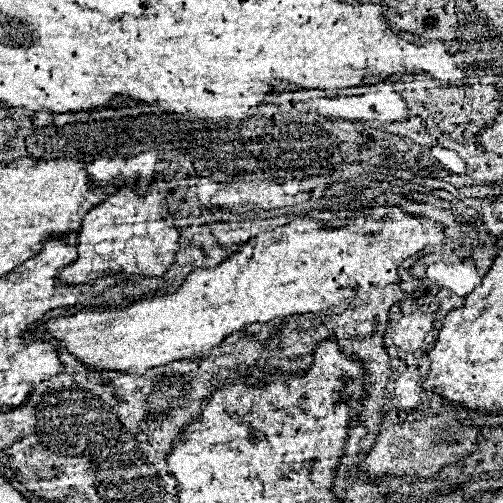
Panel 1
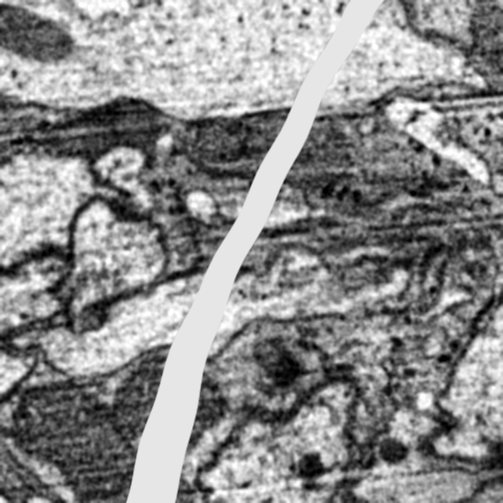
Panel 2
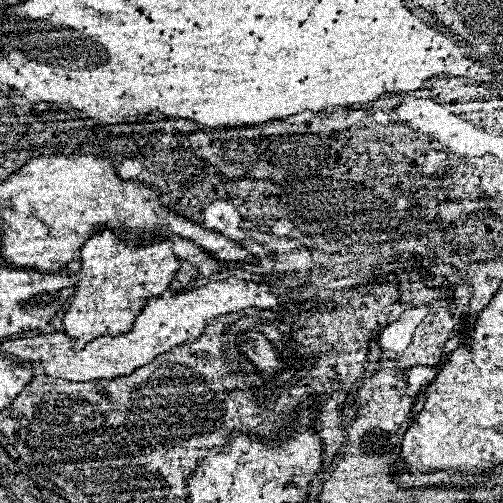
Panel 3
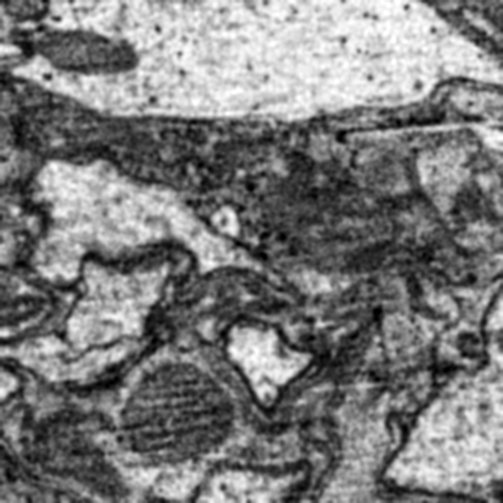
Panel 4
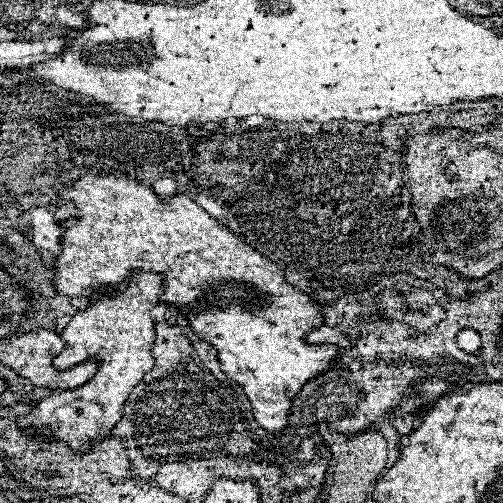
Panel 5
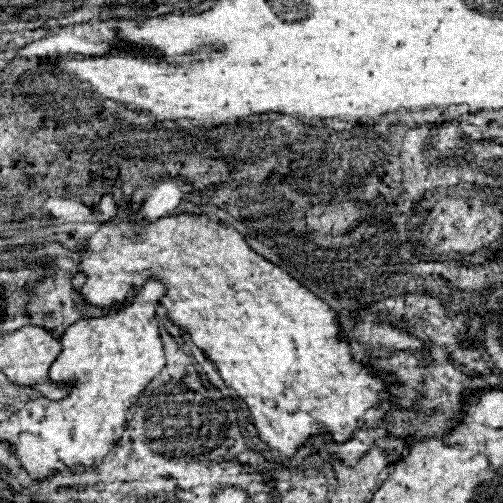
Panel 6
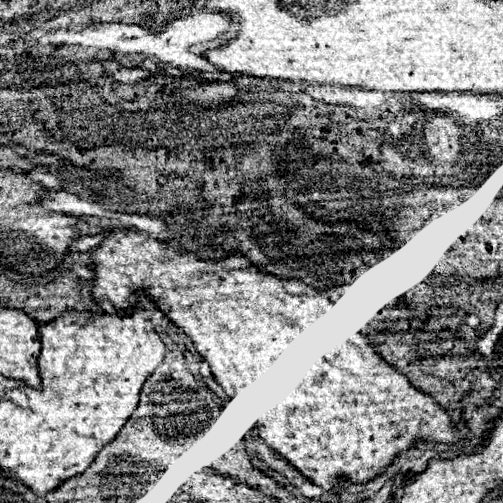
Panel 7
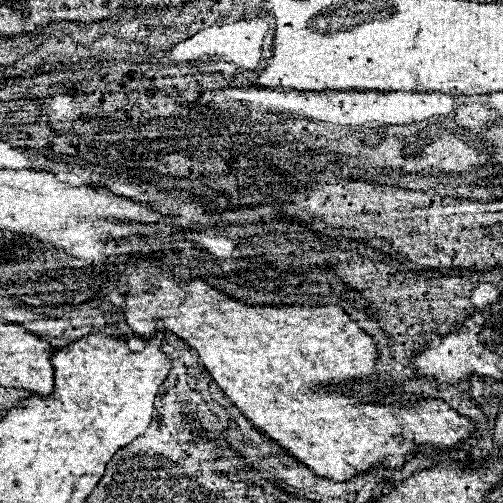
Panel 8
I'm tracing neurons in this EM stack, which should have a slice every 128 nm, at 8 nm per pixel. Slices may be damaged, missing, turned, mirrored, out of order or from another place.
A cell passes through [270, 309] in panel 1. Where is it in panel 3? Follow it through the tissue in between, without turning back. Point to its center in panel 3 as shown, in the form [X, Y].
[173, 320]

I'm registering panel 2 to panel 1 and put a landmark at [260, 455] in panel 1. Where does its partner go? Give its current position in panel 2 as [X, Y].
[279, 464]

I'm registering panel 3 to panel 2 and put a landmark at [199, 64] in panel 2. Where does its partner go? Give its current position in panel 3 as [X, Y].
[209, 69]

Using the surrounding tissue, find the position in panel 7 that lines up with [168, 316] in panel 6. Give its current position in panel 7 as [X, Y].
[161, 309]

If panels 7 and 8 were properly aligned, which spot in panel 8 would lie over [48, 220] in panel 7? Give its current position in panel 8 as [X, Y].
[59, 232]

